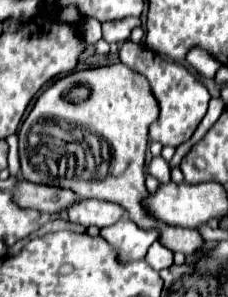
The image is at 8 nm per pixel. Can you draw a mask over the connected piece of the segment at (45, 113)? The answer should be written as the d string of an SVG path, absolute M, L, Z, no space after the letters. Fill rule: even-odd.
M114 63L114 65L106 65L106 67L94 67L94 69L82 69L82 71L74 71L58 81L54 81L36 101L34 109L30 111L28 119L24 121L30 121L30 123L24 123L18 131L20 135L20 163L22 163L22 177L26 181L32 181L32 183L42 183L44 179L44 185L60 185L60 187L66 187L74 191L75 195L80 199L98 199L102 201L112 201L112 203L118 203L126 209L128 217L138 225L138 227L144 227L144 229L150 229L152 225L158 225L160 229L160 243L164 247L168 247L170 251L180 251L184 253L186 257L188 255L194 255L202 245L204 245L204 239L200 235L198 229L182 229L182 227L176 227L176 225L162 225L162 221L154 221L154 217L150 217L150 213L146 213L146 209L142 209L142 201L146 197L150 197L148 189L146 189L146 149L148 149L148 127L152 121L158 119L158 101L156 97L150 93L150 83L146 81L146 77L134 73L134 69L130 69L128 65L122 65L122 63ZM64 123L72 123L72 125L80 125L80 127L86 127L90 129L94 135L102 137L108 145L110 145L110 151L112 151L112 161L110 161L110 173L100 179L100 181L79 181L76 178L78 173L74 173L74 177L66 177L66 169L64 169L64 159L66 155L60 155L62 153L62 139L60 139L60 125Z

